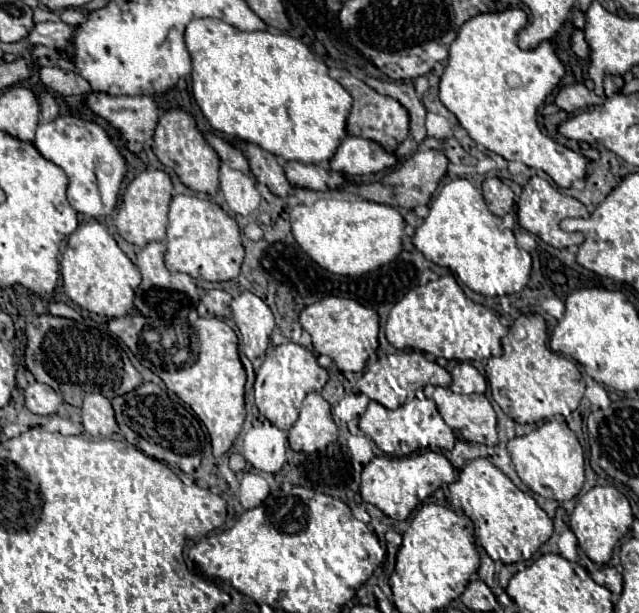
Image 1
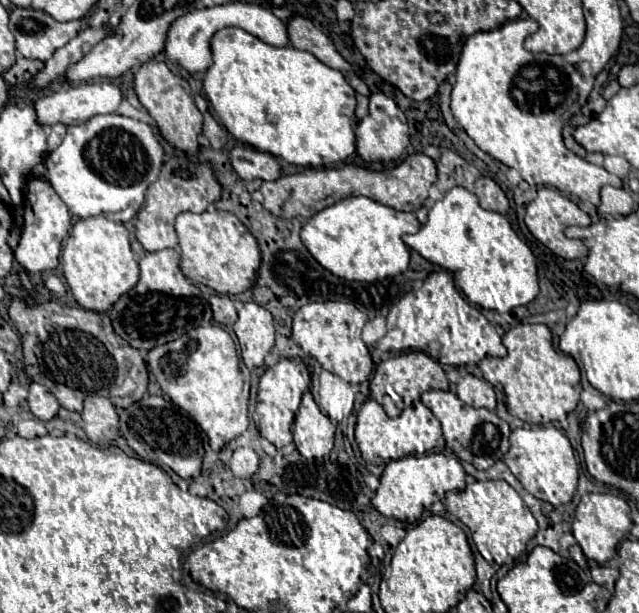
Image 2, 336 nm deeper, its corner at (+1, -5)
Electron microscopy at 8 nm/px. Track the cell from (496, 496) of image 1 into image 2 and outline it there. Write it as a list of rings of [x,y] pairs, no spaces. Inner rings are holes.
[[[506,481],[470,483],[462,493],[456,493],[452,501],[448,499],[448,511],[468,525],[476,549],[488,563],[504,565],[516,561],[526,551],[528,539],[532,539],[538,529],[534,515],[522,505],[520,495]]]

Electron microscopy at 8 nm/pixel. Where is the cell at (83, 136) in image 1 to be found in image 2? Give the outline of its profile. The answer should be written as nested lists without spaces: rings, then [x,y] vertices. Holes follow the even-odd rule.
[[[96,115],[84,125],[68,127],[68,133],[56,151],[46,157],[50,183],[72,215],[106,215],[118,223],[130,221],[144,203],[148,185],[152,185],[162,167],[164,149],[150,125],[124,115]]]

